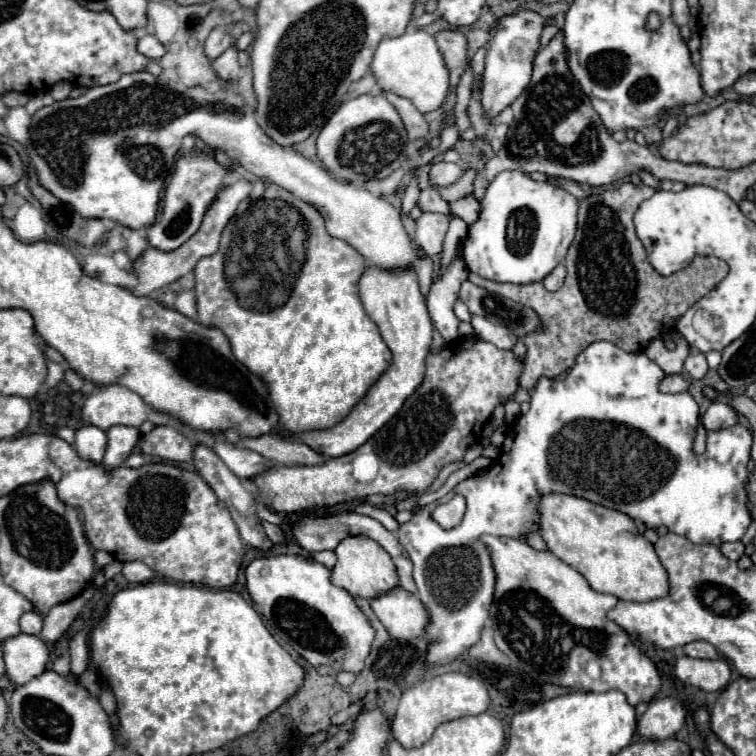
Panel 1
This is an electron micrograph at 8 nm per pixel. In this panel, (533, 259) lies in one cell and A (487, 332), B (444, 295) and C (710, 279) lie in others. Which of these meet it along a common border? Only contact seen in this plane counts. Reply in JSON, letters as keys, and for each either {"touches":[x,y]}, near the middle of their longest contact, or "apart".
{"A":"apart","B":{"touches":[461,251]},"C":{"touches":[504,282]}}

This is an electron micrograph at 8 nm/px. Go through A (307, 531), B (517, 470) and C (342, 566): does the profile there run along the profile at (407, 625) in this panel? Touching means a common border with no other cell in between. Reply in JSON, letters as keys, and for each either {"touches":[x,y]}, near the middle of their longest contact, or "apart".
{"A":{"touches":[406,590]},"B":{"touches":[426,611]},"C":{"touches":[384,590]}}

